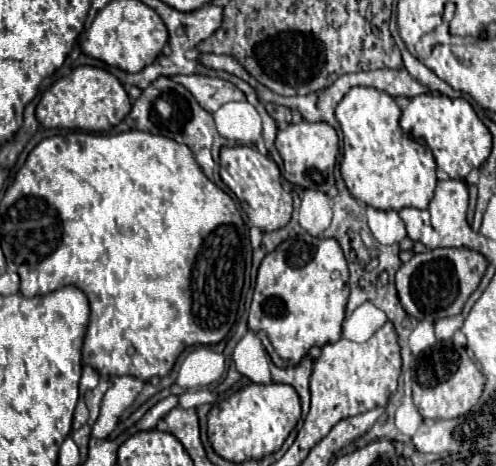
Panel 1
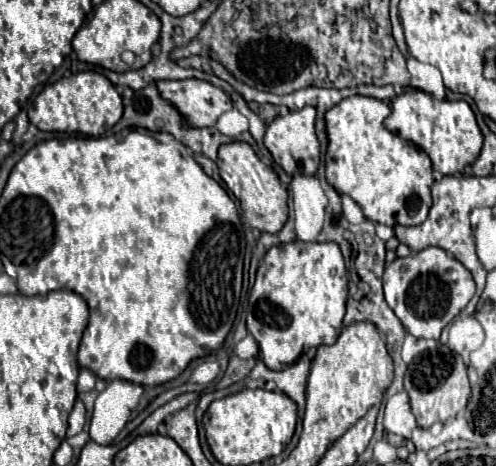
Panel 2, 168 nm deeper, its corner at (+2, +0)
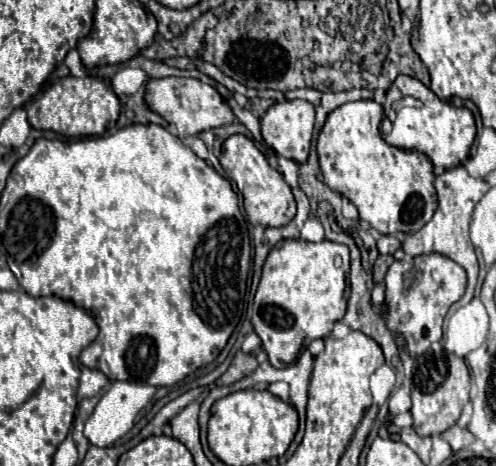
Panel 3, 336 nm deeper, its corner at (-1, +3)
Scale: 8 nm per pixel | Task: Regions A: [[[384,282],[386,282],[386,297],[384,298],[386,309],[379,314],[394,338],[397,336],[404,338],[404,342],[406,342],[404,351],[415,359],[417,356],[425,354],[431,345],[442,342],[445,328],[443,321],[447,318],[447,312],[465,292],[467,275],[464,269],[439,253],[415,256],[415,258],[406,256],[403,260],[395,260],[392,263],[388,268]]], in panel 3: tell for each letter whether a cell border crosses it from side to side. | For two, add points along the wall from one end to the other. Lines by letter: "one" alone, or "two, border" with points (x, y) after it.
A: one

